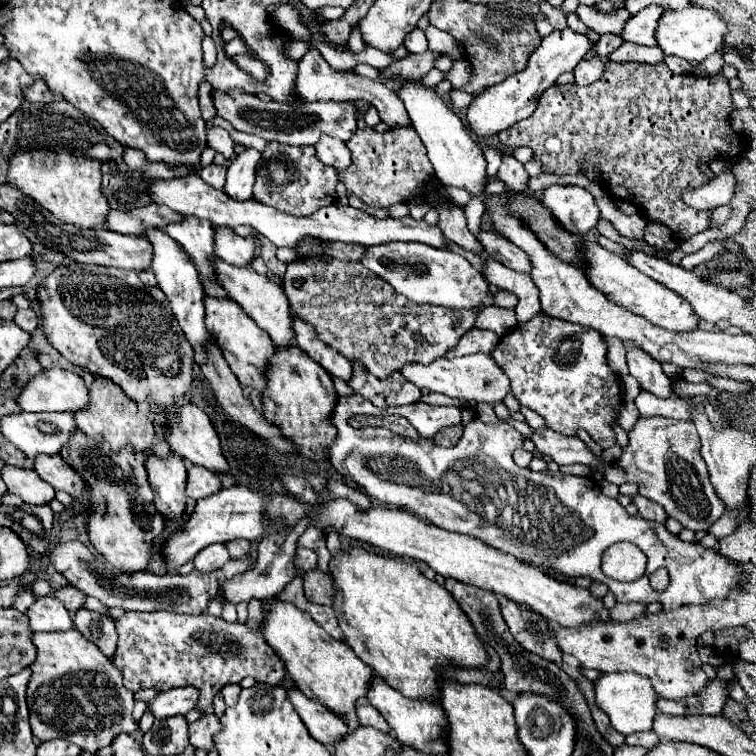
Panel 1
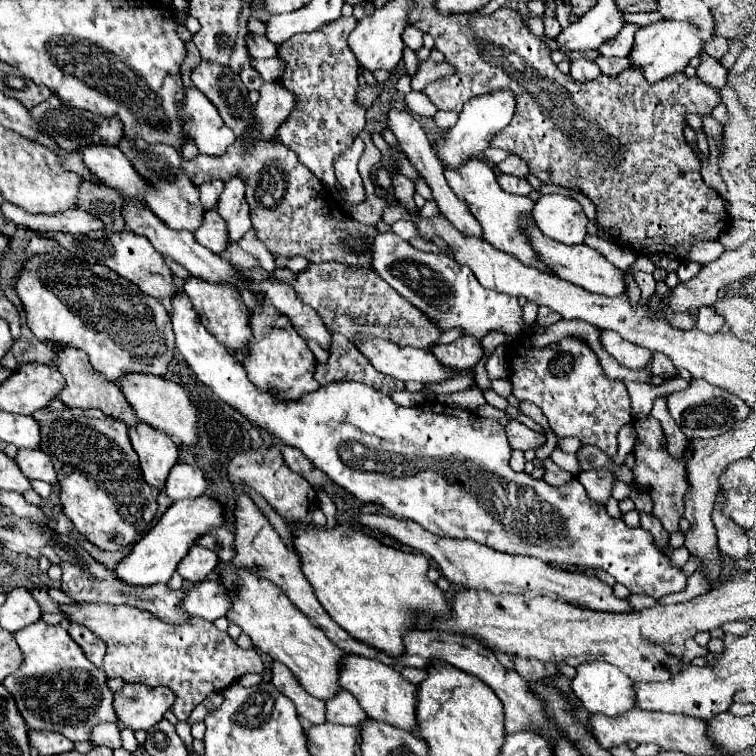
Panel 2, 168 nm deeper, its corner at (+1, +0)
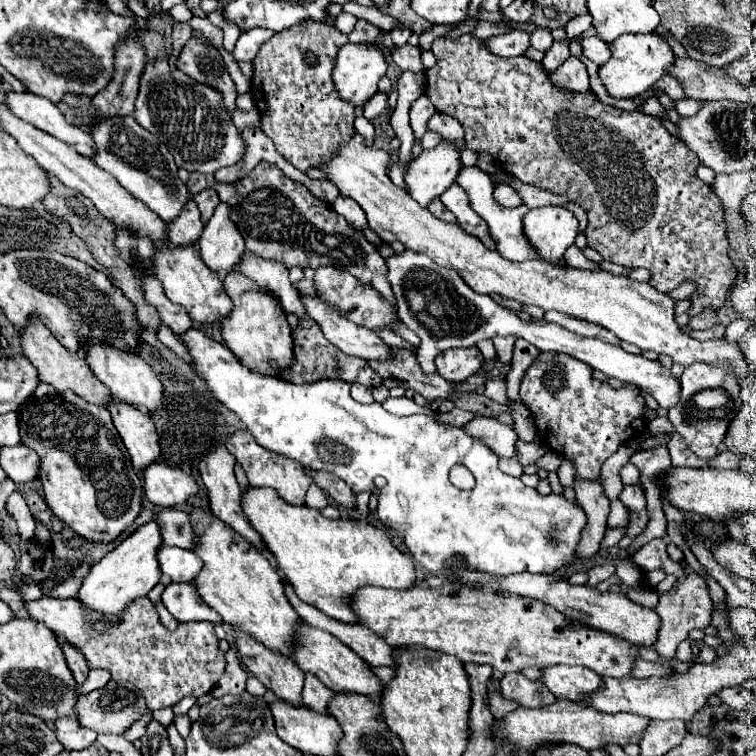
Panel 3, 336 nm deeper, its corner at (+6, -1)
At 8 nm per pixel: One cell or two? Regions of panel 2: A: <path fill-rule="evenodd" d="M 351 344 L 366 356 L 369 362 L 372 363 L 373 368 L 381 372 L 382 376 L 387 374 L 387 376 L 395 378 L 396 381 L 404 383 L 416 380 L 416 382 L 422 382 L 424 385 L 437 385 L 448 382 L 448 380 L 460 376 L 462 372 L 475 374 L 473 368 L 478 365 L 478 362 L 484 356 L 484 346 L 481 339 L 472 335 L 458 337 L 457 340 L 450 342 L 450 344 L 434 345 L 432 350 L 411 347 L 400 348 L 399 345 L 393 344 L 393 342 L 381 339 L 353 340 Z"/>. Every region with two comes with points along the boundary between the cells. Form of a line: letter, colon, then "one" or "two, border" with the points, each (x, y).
A: two, border (432, 350), (432, 353), (442, 363), (472, 369)

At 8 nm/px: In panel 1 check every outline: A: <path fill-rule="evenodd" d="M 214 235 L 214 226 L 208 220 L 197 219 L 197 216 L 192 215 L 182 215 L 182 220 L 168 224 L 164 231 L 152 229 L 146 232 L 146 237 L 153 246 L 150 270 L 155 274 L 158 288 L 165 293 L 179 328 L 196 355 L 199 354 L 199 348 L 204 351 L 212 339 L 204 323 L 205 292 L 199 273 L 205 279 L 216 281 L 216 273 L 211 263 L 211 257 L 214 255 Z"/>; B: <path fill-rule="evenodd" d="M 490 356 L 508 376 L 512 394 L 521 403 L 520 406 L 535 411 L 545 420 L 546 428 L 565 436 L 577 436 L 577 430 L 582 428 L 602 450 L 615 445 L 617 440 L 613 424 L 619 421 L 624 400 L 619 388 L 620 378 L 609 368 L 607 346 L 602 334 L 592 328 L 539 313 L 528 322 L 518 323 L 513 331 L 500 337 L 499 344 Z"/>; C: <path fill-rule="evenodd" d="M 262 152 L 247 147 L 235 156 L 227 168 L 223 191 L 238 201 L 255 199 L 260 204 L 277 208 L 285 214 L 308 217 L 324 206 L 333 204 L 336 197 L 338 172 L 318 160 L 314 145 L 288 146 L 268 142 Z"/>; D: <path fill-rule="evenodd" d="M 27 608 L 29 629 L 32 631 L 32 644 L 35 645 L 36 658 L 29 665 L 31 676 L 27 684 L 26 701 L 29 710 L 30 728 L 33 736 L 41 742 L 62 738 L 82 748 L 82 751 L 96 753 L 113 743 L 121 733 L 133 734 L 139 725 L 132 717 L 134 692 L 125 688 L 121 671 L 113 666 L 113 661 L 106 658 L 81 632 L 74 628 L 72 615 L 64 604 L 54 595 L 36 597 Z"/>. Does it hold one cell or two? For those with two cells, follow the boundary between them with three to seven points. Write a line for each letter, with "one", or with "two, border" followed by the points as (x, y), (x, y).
A: two, border (164, 230), (187, 254), (198, 273)
B: one
C: two, border (261, 152), (255, 166), (252, 198)
D: two, border (73, 628), (35, 631), (32, 633)

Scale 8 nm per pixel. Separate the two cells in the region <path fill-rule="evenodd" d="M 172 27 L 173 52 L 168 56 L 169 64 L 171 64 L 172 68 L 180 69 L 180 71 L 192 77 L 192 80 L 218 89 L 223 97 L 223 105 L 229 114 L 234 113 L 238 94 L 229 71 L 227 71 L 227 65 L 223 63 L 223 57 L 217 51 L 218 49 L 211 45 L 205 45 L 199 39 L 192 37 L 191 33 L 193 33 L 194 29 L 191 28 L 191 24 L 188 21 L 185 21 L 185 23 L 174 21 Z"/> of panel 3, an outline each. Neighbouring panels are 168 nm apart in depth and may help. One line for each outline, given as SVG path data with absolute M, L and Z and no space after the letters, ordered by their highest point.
M174 21L172 27L173 52L168 56L168 60L172 68L176 68L176 57L180 52L180 48L183 48L189 38L192 37L191 33L193 33L194 29L191 28L191 24L188 21L185 21L185 23Z
M195 37L189 38L176 57L176 68L192 80L218 89L229 114L236 109L237 92L220 52Z

